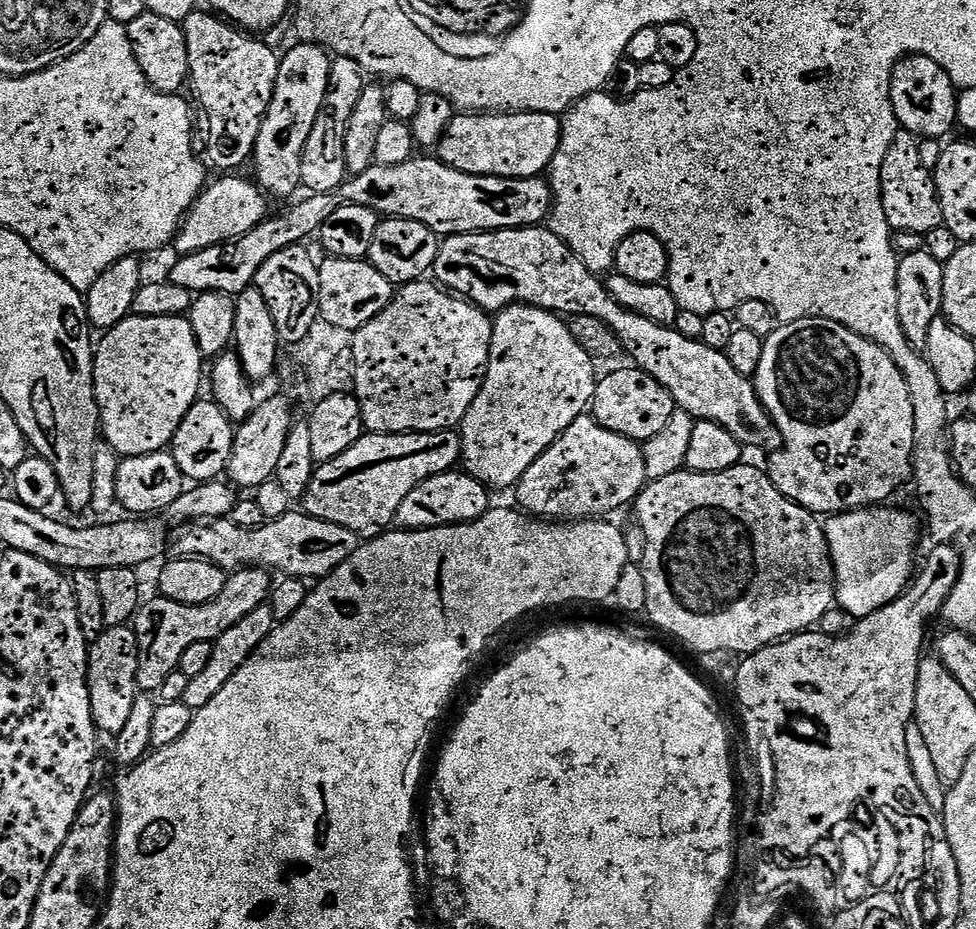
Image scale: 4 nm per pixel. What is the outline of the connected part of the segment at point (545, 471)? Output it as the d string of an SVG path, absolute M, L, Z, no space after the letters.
M585 414L579 416L572 425L565 430L565 432L554 441L546 451L536 459L530 466L530 470L526 470L526 474L520 480L519 484L514 489L514 495L520 499L519 507L523 509L529 516L537 518L547 518L552 522L575 522L577 520L590 520L593 518L608 518L611 517L611 512L616 512L619 508L624 508L633 503L636 497L644 491L646 485L649 483L648 475L646 474L646 458L644 457L644 449L637 441L630 439L630 437L624 437L620 433L611 432L608 429L604 429L593 416Z

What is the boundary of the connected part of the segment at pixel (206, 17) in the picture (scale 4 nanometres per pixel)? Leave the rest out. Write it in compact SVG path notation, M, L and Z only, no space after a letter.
M203 10L191 12L182 22L192 67L190 84L191 87L196 87L196 92L200 95L200 104L208 111L208 124L212 127L213 134L217 136L216 152L220 155L221 166L224 170L236 170L239 169L236 168L239 164L244 164L247 160L249 163L253 159L258 134L262 130L264 116L268 113L272 95L276 90L281 57L275 56L262 41L251 40L253 38L251 35L237 30L219 15L208 12L203 12Z

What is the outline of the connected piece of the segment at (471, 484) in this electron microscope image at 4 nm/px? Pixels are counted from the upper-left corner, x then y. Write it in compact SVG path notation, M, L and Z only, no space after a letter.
M453 470L443 472L426 482L422 482L408 495L406 502L396 515L396 524L404 530L422 528L448 528L452 524L469 524L482 518L490 510L489 489L479 480L469 476L467 471Z

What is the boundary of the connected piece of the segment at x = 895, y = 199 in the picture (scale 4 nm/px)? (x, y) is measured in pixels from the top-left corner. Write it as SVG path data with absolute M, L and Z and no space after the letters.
M897 131L886 154L886 162L882 166L880 193L884 195L886 218L893 233L923 232L926 234L944 223L936 182L933 173L920 161L919 146L920 140L912 132Z

